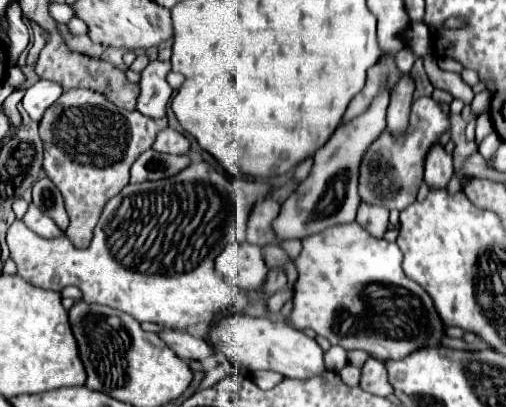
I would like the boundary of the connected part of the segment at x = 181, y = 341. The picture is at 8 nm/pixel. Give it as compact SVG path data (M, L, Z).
M162 329L158 331L156 335L160 335L160 339L184 361L190 361L190 359L198 359L198 361L204 361L212 355L212 349L208 347L208 343L200 337L194 337L186 331L168 331L168 329Z

